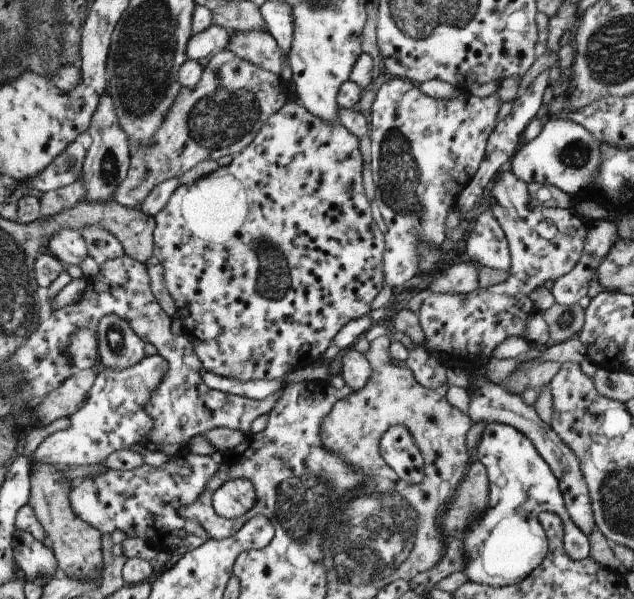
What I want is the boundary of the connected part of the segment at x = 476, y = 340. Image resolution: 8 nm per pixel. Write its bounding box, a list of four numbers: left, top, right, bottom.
[418,172,588,374]

